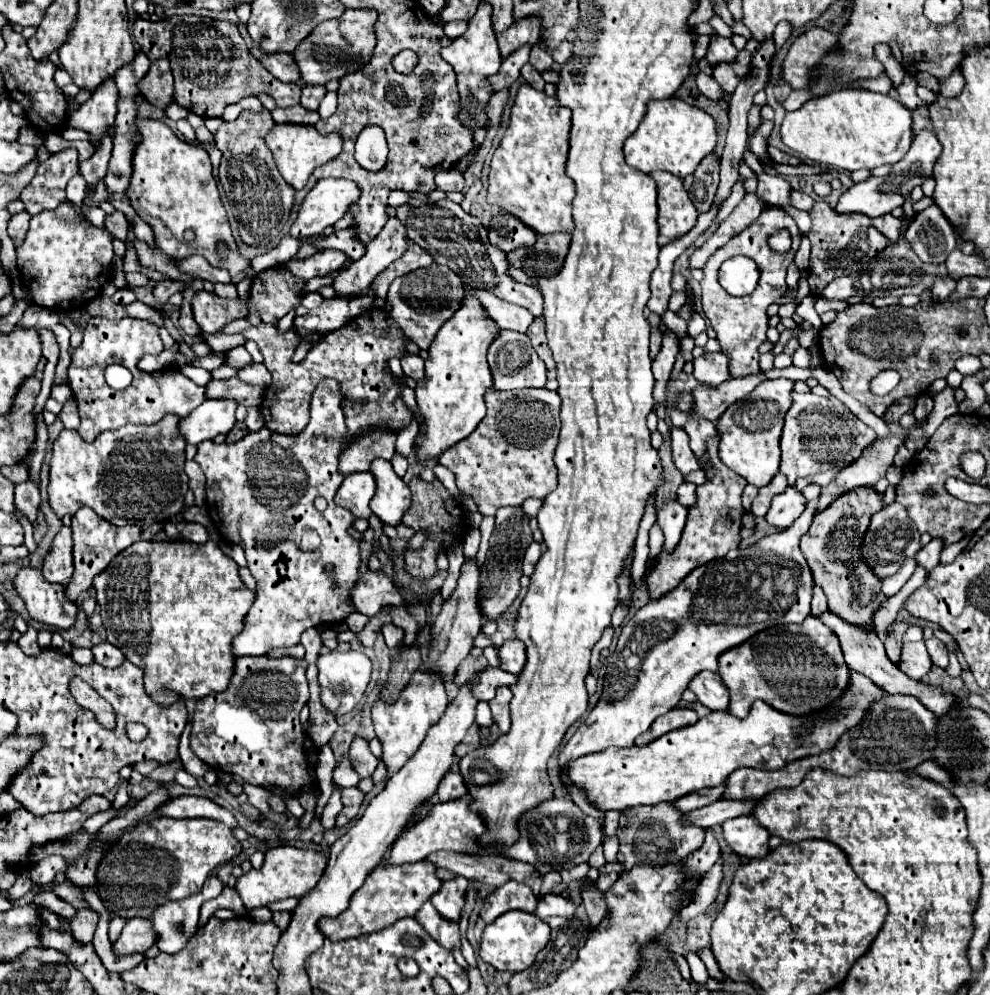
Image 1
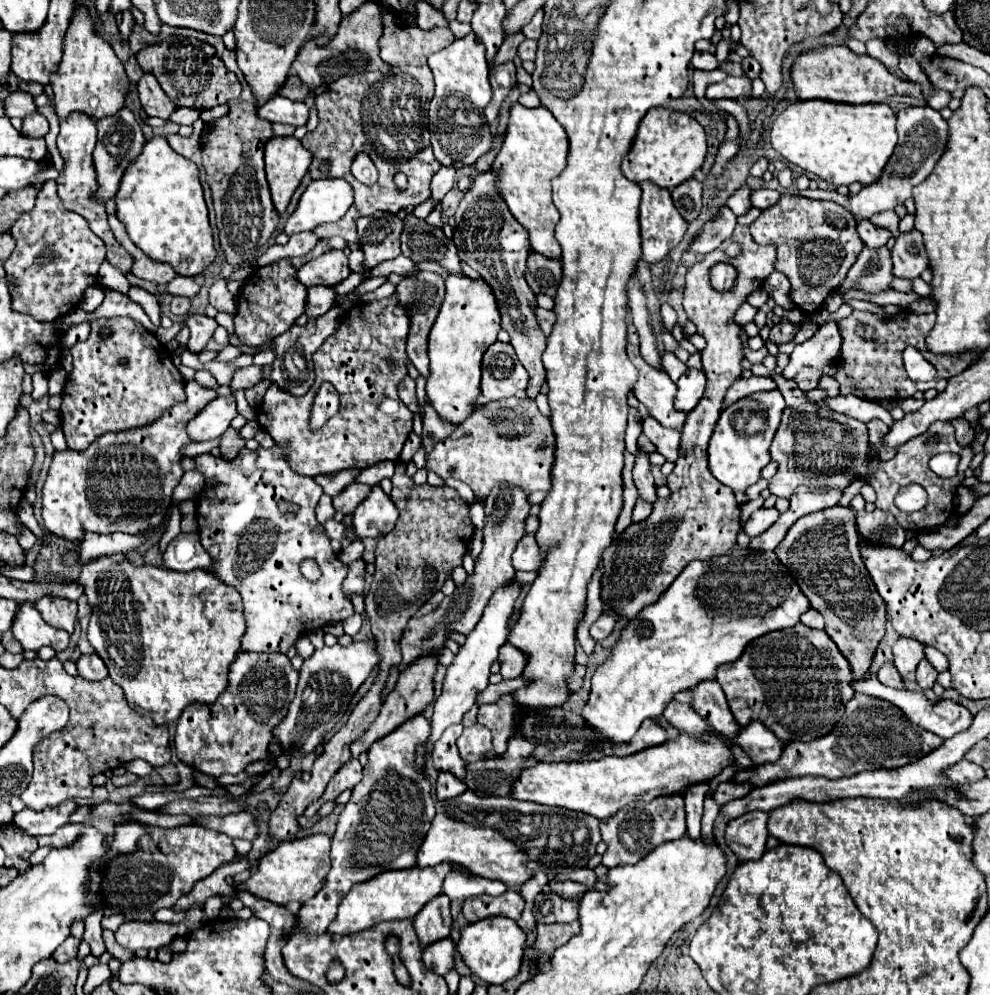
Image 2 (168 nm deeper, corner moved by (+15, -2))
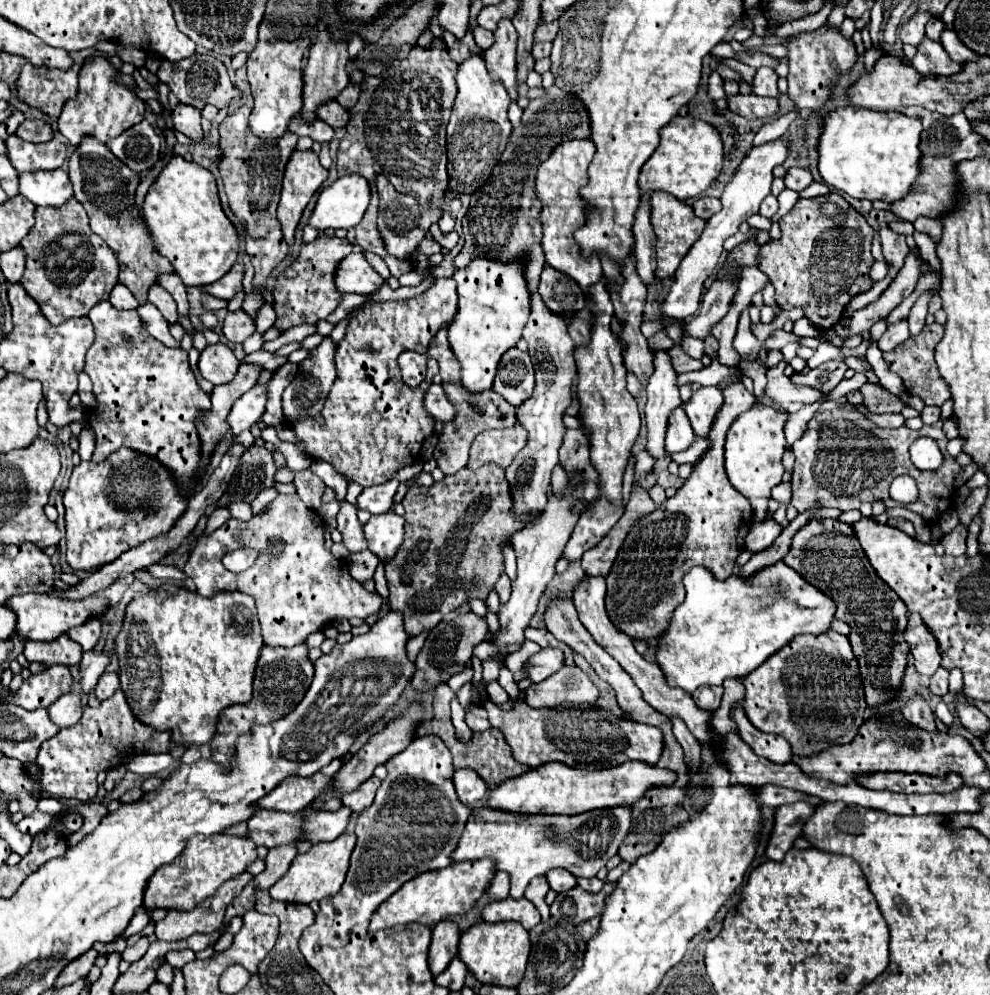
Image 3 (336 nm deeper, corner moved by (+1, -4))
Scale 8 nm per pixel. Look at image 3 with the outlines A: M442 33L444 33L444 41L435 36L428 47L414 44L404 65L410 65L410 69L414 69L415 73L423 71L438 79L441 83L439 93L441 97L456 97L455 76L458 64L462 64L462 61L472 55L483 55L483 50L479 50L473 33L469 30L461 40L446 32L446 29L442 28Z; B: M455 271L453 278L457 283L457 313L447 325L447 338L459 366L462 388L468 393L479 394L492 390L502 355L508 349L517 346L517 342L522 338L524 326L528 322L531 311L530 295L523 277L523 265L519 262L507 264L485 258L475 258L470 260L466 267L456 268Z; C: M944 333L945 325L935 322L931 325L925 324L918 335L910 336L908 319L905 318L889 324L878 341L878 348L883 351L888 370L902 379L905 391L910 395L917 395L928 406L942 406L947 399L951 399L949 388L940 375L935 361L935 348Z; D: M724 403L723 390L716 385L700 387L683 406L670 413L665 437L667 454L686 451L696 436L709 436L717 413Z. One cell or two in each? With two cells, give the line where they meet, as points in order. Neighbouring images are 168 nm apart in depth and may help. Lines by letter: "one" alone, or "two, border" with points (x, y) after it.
A: two, border (444, 40), (449, 56), (457, 64)
B: one
C: two, border (910, 336), (895, 347), (883, 352)
D: two, border (683, 406), (683, 411), (695, 436)

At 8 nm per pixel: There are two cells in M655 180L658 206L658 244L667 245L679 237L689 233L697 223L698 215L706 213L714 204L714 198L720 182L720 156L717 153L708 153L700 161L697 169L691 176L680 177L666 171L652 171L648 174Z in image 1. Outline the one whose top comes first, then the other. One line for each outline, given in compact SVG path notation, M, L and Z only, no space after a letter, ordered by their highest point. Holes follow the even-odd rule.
M708 153L700 161L691 176L684 177L684 189L689 194L697 212L702 214L711 209L720 182L720 156Z
M661 170L648 175L655 180L658 195L658 244L667 245L689 233L700 213L689 199L680 177Z

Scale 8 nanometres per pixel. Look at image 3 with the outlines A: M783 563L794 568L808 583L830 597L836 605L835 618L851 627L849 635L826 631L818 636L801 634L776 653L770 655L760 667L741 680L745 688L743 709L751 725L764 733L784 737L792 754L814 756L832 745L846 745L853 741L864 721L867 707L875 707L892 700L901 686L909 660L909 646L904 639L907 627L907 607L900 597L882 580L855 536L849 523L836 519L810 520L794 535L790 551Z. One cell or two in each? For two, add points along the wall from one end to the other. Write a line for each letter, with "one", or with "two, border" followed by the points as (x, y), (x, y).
A: two, border (847, 635), (852, 652), (858, 663), (864, 698), (869, 706)

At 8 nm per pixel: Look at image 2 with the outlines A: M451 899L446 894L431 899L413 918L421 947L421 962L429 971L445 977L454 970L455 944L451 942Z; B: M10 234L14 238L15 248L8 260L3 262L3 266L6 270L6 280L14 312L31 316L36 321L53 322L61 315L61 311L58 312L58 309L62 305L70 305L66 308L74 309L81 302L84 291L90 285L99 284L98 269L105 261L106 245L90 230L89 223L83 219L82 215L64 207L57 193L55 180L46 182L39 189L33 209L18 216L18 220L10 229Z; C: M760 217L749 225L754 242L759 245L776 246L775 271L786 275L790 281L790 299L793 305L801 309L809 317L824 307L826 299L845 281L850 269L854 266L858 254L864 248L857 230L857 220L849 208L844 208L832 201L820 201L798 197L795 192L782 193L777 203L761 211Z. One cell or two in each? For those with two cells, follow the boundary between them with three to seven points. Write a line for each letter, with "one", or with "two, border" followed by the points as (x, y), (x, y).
A: two, border (448, 938), (441, 938), (436, 942), (428, 944), (421, 950)
B: one
C: one

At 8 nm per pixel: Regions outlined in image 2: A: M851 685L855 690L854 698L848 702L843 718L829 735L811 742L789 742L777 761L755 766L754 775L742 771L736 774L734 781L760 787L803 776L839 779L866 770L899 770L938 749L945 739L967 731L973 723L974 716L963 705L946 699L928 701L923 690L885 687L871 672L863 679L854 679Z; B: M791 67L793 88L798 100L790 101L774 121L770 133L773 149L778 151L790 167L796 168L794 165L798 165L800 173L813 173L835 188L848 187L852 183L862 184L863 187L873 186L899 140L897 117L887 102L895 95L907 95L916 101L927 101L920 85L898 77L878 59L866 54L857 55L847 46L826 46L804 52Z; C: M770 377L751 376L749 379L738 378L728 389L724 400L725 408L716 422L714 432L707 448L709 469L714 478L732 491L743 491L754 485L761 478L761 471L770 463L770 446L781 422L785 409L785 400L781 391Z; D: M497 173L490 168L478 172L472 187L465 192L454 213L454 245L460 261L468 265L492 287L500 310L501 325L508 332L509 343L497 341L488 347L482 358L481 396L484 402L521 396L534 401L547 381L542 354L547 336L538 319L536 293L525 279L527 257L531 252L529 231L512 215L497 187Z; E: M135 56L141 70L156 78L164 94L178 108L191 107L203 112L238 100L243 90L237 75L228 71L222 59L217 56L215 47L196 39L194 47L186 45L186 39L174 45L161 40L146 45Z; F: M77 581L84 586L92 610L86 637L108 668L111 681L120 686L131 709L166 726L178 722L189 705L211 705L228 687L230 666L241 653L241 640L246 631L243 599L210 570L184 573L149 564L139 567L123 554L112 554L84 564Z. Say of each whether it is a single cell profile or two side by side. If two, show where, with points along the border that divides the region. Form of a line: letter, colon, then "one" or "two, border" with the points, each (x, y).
A: two, border (855, 692), (871, 694), (895, 704), (913, 722), (937, 734), (943, 740)
B: two, border (798, 99), (825, 99), (850, 104), (886, 103)
C: two, border (776, 388), (765, 391), (759, 390), (725, 407)
D: two, border (509, 342), (520, 365), (528, 374), (524, 394)
E: one
F: one

